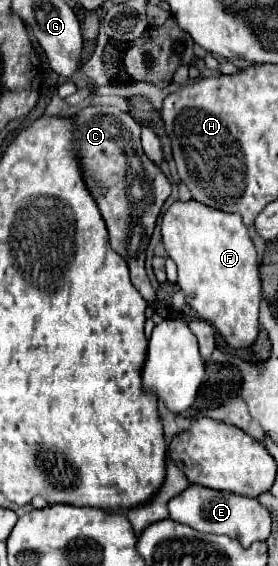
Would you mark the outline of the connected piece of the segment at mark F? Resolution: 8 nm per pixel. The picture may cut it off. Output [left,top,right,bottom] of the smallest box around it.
[161,200,261,348]

